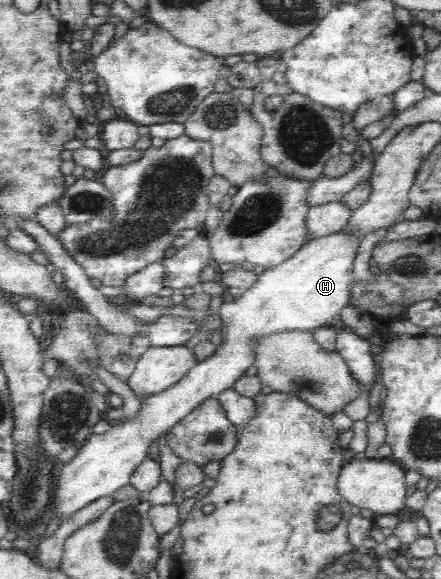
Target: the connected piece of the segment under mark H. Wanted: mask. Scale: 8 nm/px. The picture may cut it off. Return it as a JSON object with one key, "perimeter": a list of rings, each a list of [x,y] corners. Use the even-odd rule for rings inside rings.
{"perimeter":[[[341,228],[339,232],[317,236],[307,241],[291,258],[275,265],[258,275],[257,282],[249,287],[242,296],[236,297],[233,301],[223,301],[219,308],[219,314],[224,324],[223,345],[216,348],[215,354],[203,362],[199,361],[197,366],[189,370],[189,374],[180,382],[171,386],[167,391],[156,393],[147,398],[145,404],[141,405],[141,412],[137,420],[123,420],[123,424],[113,426],[107,434],[93,434],[85,442],[85,445],[78,448],[75,457],[61,468],[57,482],[53,485],[53,519],[65,524],[71,520],[79,510],[85,508],[93,501],[103,496],[112,496],[120,488],[130,482],[132,474],[141,462],[148,456],[148,445],[157,440],[158,436],[165,436],[166,433],[179,422],[184,420],[202,401],[208,397],[217,398],[227,388],[244,376],[249,366],[253,364],[253,351],[249,347],[249,340],[259,338],[269,332],[291,332],[303,331],[314,332],[317,329],[329,326],[338,326],[340,312],[349,306],[351,291],[354,282],[354,260],[359,252],[360,242],[365,234],[354,232],[350,228]]]}

